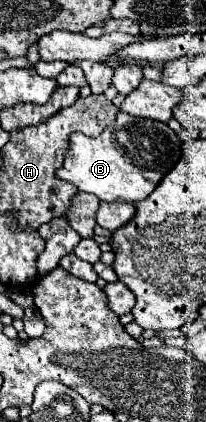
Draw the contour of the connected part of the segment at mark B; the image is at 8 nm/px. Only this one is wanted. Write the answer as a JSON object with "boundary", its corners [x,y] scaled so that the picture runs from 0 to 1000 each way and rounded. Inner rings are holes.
{"boundary":[[[573,268],[553,296],[534,296],[485,325],[350,315],[311,396],[282,400],[272,415],[359,434],[379,453],[456,457],[485,476],[670,481],[748,453],[786,419],[874,382],[883,363],[893,339],[806,291]]]}

